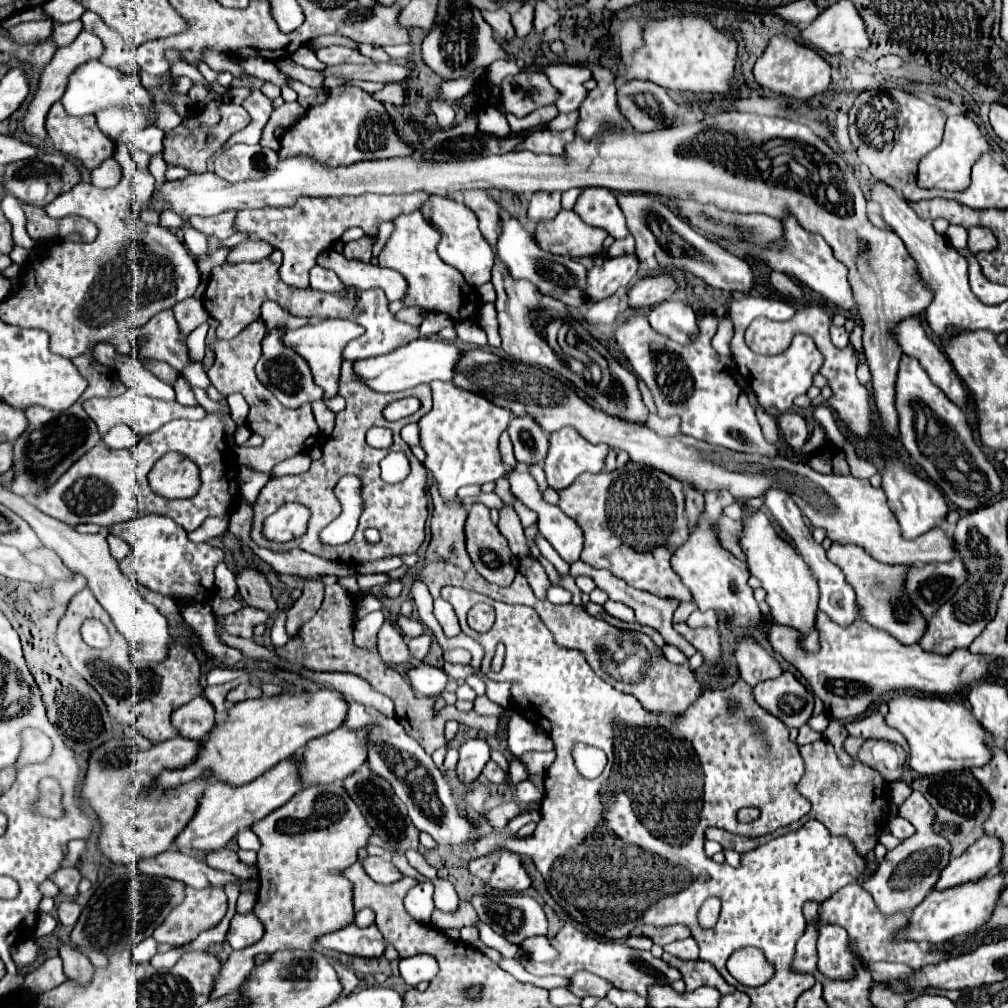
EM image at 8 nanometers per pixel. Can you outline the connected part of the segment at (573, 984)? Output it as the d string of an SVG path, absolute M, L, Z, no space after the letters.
M579 971L575 973L575 977L569 979L569 985L567 989L577 995L577 997L587 997L587 995L595 995L595 997L605 997L607 991L611 989L611 985L605 981L605 979L599 979L597 975L593 973L587 973L587 971Z

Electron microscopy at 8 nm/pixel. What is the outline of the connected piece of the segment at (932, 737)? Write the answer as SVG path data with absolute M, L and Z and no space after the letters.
M901 691L889 699L887 705L889 713L885 719L909 741L909 765L919 775L931 777L939 773L967 773L973 767L983 767L987 761L991 761L991 751L985 745L983 729L963 703L957 703L953 699L915 697Z

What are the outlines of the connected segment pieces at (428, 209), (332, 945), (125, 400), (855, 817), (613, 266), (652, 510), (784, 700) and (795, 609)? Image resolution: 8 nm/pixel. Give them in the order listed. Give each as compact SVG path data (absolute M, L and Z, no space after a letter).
M431 195L431 199L423 205L421 213L443 235L437 251L445 263L459 269L463 273L465 281L473 287L481 287L483 283L491 281L491 269L495 265L495 253L493 253L493 247L487 243L487 239L481 235L479 225L477 225L477 217L475 217L475 213L471 213L471 209L467 209L463 203L457 203L453 199Z
M355 923L327 933L319 937L317 941L323 949L333 949L347 955L359 955L359 957L381 957L385 951L385 939L377 925L369 927L357 927Z
M127 389L123 395L117 397L107 397L107 399L91 399L83 403L83 409L87 409L87 415L95 421L101 437L115 425L125 423L133 429L133 433L137 435L137 439L143 439L147 435L151 435L153 431L157 431L159 427L163 427L165 423L173 421L173 419L203 419L205 417L205 409L201 405L193 405L193 407L185 407L177 401L161 401L161 399L153 399L153 397L145 397L135 393L133 389Z
M827 739L801 745L801 757L805 763L805 773L799 783L799 793L811 803L809 819L821 821L829 833L843 835L853 841L855 851L865 857L877 843L873 835L881 825L881 807L889 803L889 787L885 779L859 761L855 761L853 769L845 769Z
M621 255L607 259L601 267L593 267L587 273L587 301L595 303L611 297L631 285L635 273L639 271L639 261L635 255Z
M629 461L625 467L619 467L615 471L601 471L599 475L583 473L567 489L557 493L559 509L583 529L585 547L581 553L581 561L589 563L595 569L609 569L615 577L627 581L635 589L649 591L659 597L675 597L679 601L693 599L689 589L679 581L669 563L675 549L683 545L683 541L687 541L689 537L683 483L679 479L669 477L667 473L657 469L647 469L647 465Z
M783 671L781 677L755 685L753 699L787 727L799 729L813 713L813 693L805 689L791 671Z
M749 511L743 517L743 535L741 535L741 547L747 555L747 565L751 575L755 575L761 581L761 587L767 591L767 605L771 609L771 617L775 623L797 629L803 639L801 645L807 651L819 651L819 631L815 629L815 613L819 603L819 589L811 575L809 565L799 557L799 553L783 541L769 519L761 511Z

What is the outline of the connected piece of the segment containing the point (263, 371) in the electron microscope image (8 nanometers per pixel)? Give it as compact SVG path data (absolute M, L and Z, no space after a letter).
M269 331L265 335L265 339L263 339L263 357L257 363L257 377L285 407L295 409L295 407L301 407L303 403L313 403L313 401L321 399L323 389L319 389L313 383L313 377L311 377L311 371L309 371L307 363L297 353L293 353L291 349L287 349L281 343L283 333L285 331Z

